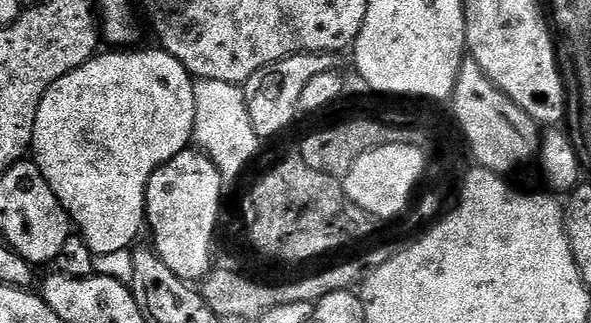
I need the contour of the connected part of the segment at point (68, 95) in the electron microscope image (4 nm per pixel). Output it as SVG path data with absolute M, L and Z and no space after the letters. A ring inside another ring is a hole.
M114 48L110 50L112 51L111 54L99 52L93 58L89 58L80 68L60 76L60 80L56 80L56 84L52 84L52 88L48 88L48 92L44 92L44 96L40 100L40 108L36 112L32 161L40 168L44 180L48 180L52 192L56 192L60 204L70 215L71 223L76 227L77 233L96 256L108 252L130 250L139 241L139 239L137 240L138 233L141 230L143 233L146 226L146 189L148 188L148 180L164 163L172 160L172 156L176 156L181 150L187 149L191 145L194 136L194 121L196 120L195 79L186 71L184 64L180 64L180 60L176 60L176 56L172 56L166 50L161 48L153 48L154 50L132 49Z

